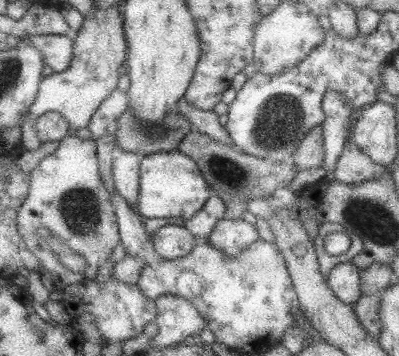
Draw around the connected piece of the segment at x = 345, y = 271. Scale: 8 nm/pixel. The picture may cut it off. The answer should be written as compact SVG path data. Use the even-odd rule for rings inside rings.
M352 262L338 263L327 273L326 284L339 301L351 304L362 296L359 275L360 269Z

